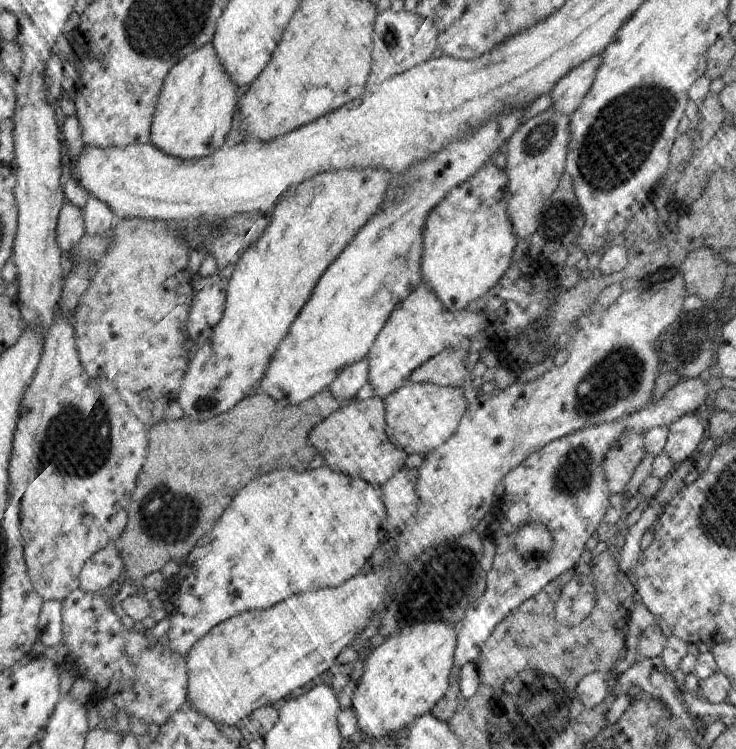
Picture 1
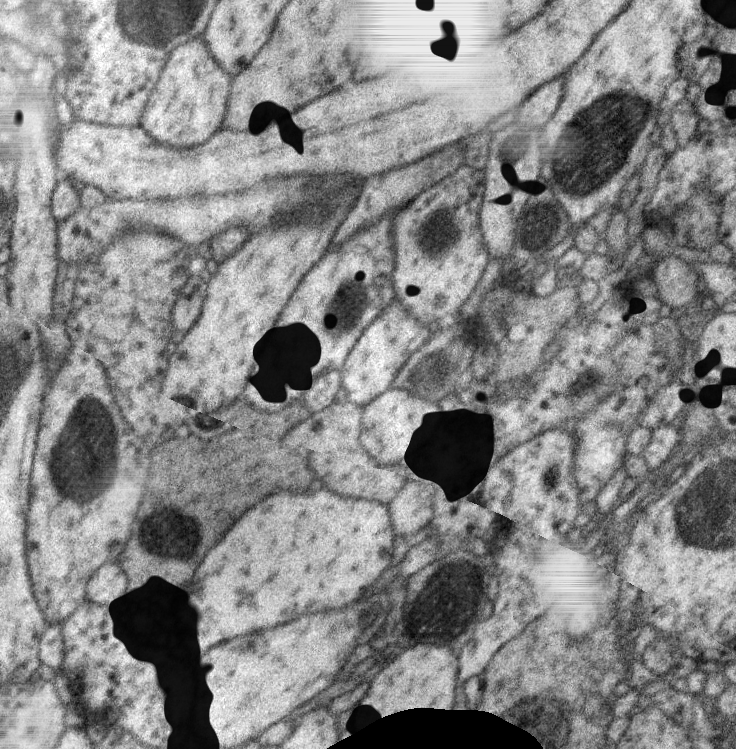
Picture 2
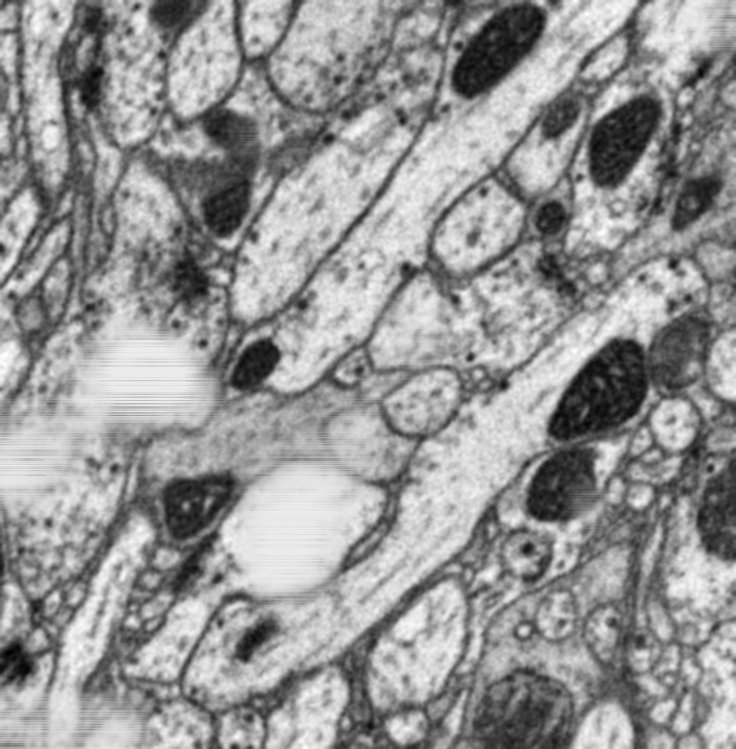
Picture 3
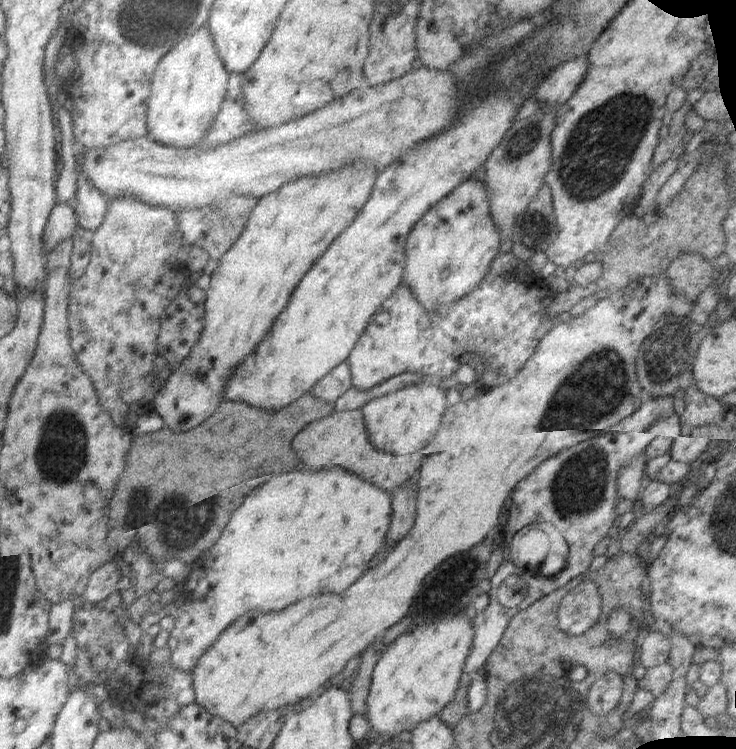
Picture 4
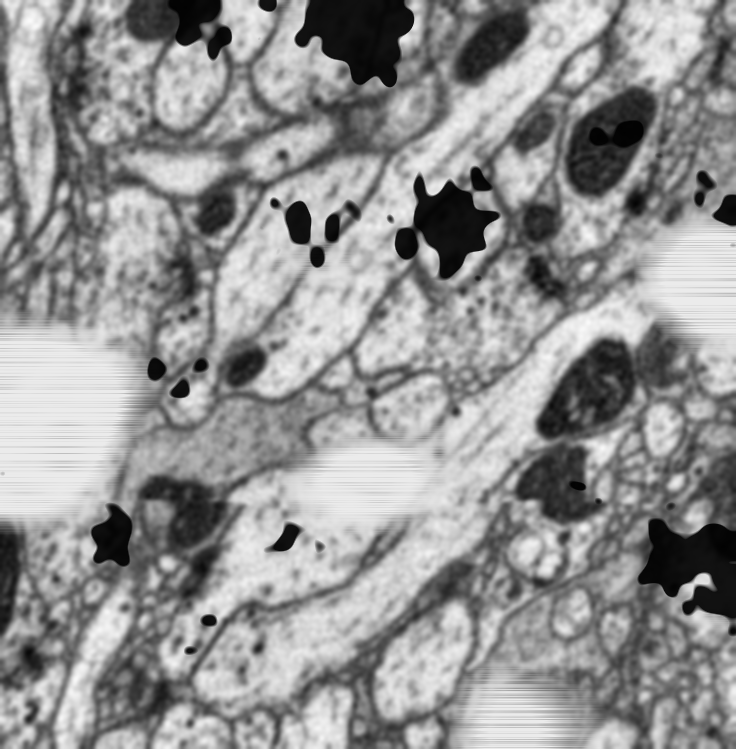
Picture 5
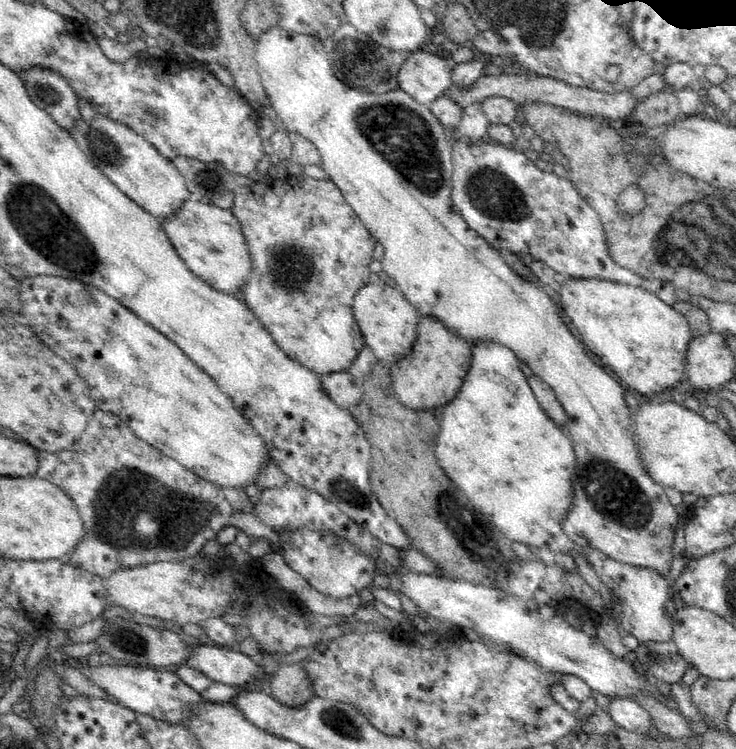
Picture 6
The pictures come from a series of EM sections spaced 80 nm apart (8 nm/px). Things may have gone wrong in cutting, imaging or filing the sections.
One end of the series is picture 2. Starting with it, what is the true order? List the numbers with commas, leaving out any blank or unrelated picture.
2, 1, 4, 5, 3, 6

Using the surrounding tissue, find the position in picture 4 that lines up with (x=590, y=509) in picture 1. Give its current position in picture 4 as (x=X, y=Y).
(x=597, y=517)

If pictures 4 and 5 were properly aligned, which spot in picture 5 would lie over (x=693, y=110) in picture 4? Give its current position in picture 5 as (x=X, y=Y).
(x=696, y=108)

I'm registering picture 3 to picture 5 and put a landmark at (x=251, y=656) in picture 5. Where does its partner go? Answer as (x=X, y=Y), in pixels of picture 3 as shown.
(x=239, y=656)

